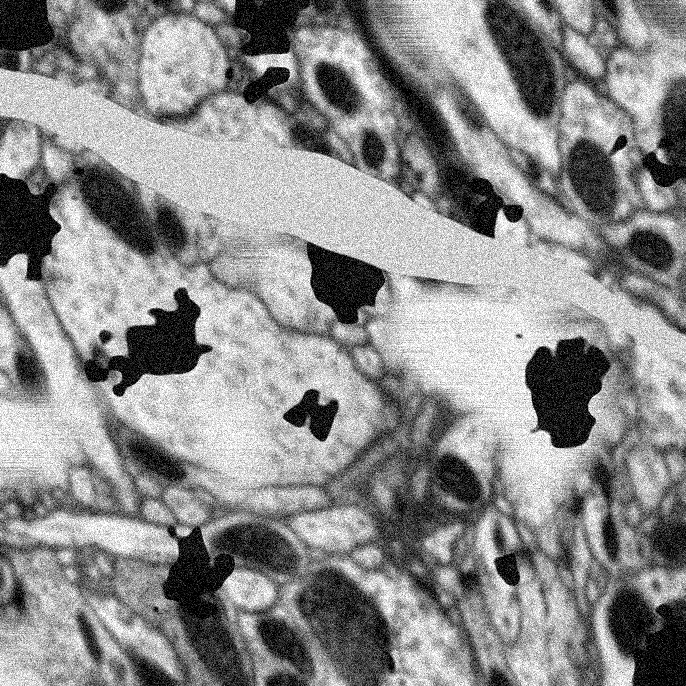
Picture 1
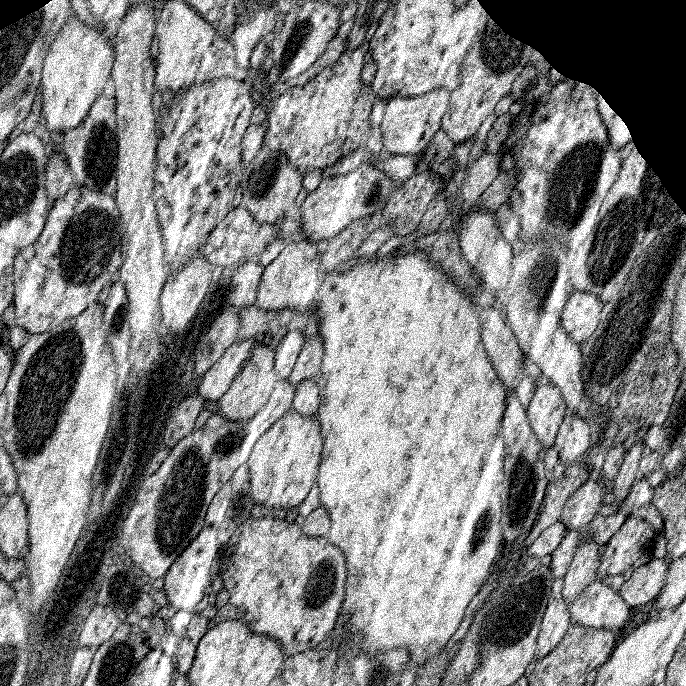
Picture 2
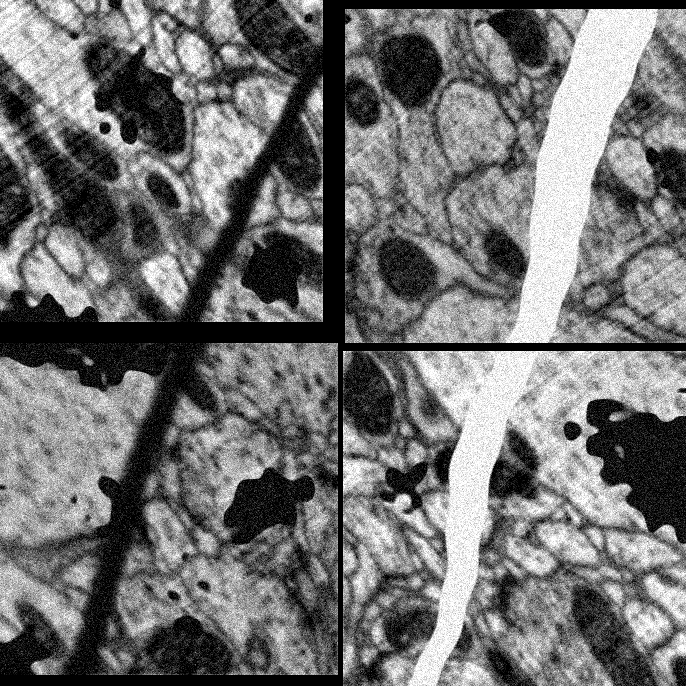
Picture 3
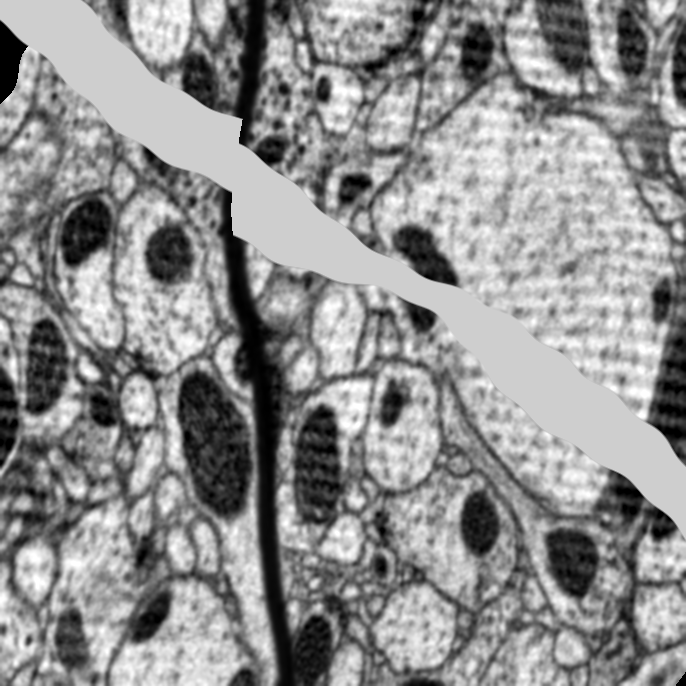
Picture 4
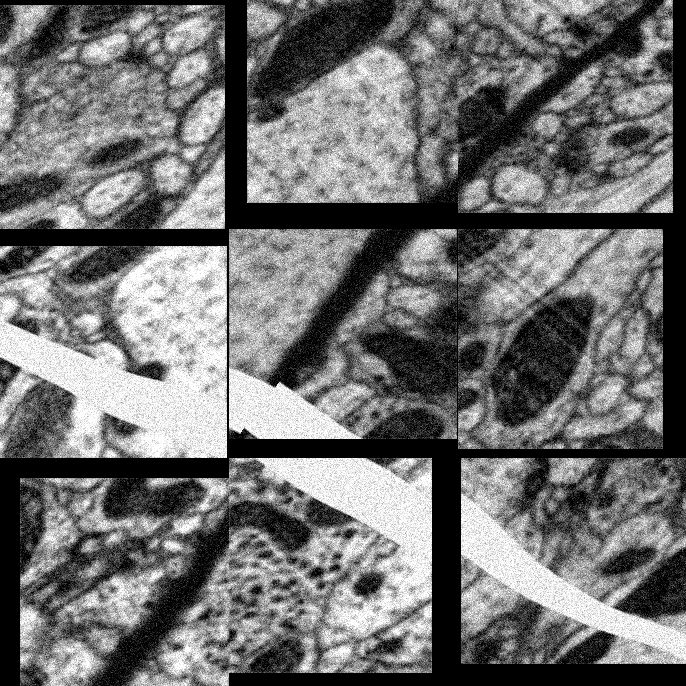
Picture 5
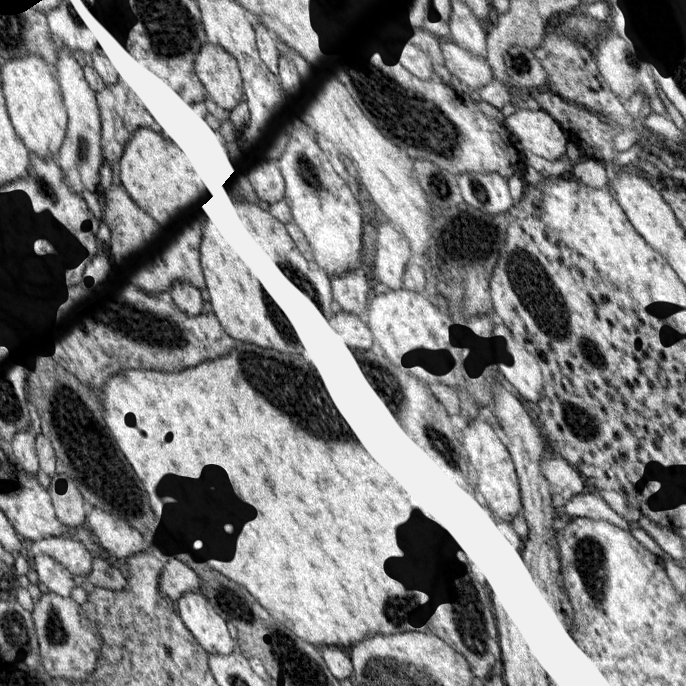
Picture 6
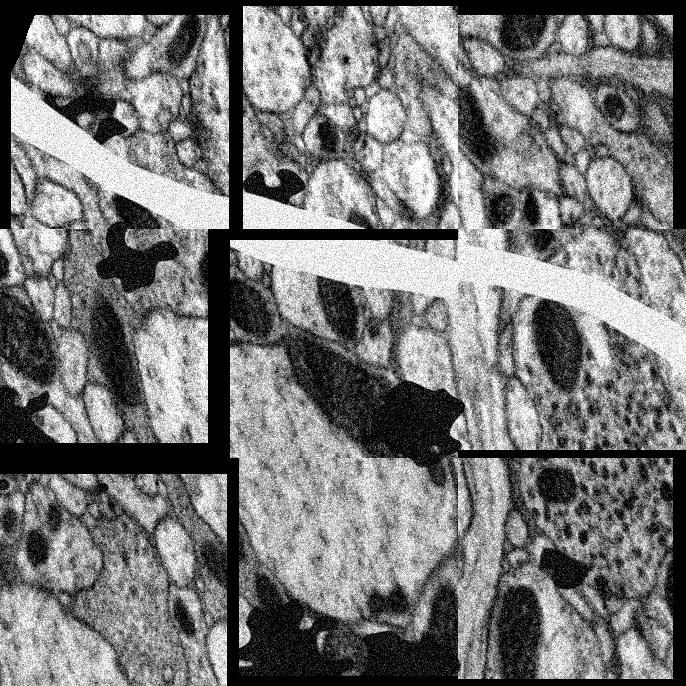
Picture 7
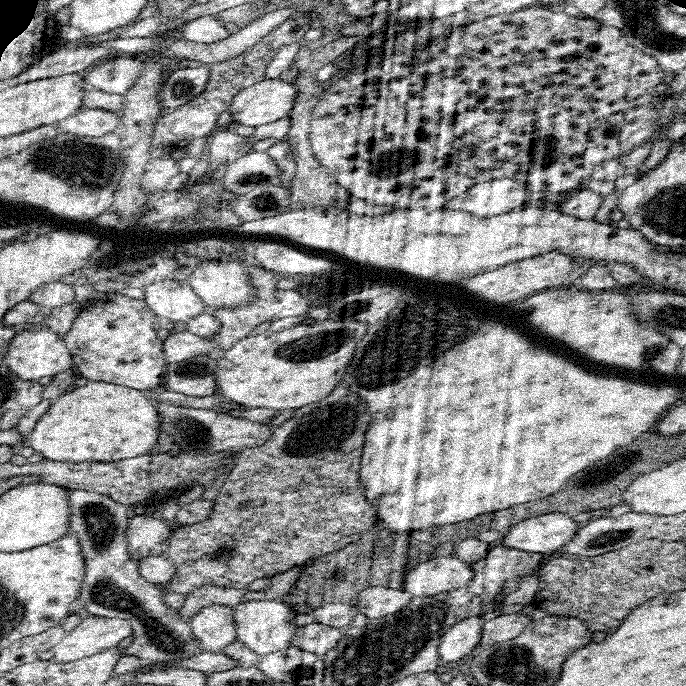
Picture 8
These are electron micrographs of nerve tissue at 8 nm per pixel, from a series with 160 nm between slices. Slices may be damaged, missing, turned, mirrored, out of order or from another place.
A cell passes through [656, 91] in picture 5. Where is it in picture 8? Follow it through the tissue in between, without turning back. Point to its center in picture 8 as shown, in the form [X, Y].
[41, 353]

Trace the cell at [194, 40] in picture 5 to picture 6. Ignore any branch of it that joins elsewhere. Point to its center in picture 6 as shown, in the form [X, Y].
[59, 581]

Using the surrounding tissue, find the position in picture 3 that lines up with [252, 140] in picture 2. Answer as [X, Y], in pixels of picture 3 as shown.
[226, 391]

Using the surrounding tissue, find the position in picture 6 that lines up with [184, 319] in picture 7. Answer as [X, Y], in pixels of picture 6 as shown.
[170, 397]

